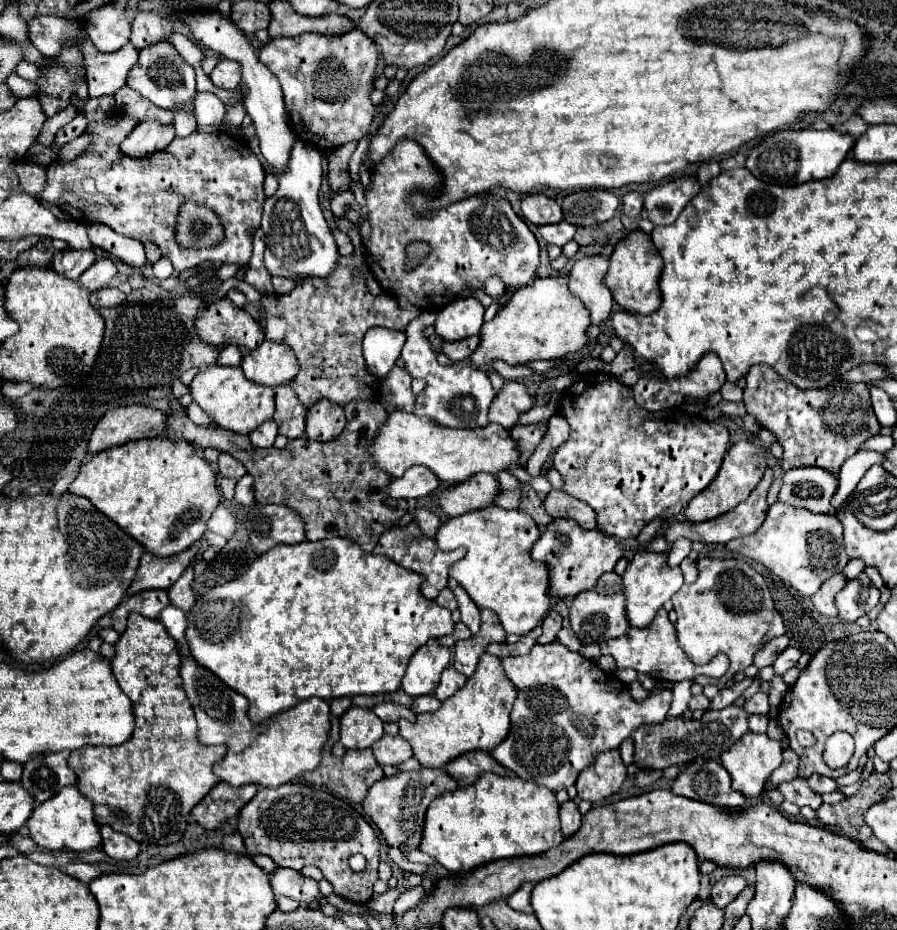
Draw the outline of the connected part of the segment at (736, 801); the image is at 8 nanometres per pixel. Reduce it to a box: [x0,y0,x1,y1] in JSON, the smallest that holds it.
[672,763,746,807]

